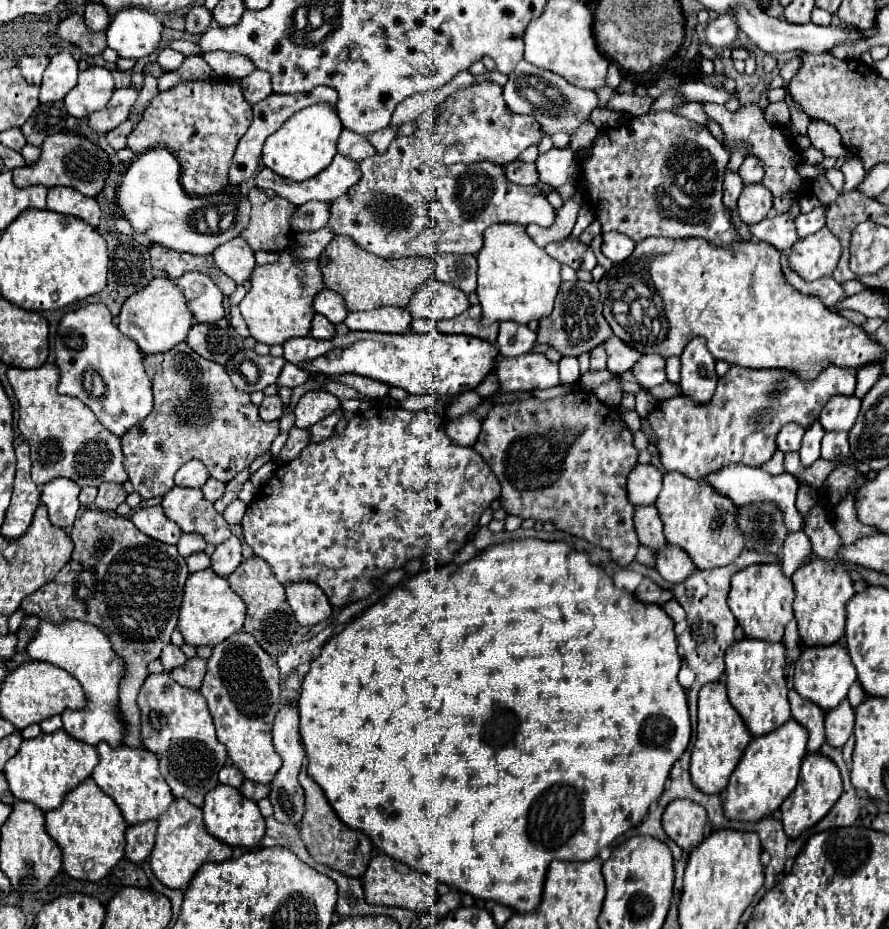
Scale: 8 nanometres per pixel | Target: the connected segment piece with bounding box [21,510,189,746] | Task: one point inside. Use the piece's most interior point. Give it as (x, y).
(135, 583)

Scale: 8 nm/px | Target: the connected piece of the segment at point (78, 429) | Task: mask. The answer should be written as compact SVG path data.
M43 364L35 370L9 368L7 378L19 400L19 432L31 446L31 476L37 486L59 476L79 486L127 480L119 438L105 430L79 398L57 392L59 368L55 364Z

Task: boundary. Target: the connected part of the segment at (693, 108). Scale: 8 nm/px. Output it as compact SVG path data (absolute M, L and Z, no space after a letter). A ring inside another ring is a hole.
M685 102L685 104L681 104L679 108L673 108L671 112L677 114L677 116L681 116L681 118L689 118L689 120L693 120L693 122L705 124L705 122L707 122L707 114L701 112L701 110L703 110L703 108L701 108L699 102Z

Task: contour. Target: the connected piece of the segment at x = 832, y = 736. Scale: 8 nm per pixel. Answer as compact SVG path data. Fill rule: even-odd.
M843 700L837 708L833 708L833 712L827 712L827 716L825 716L827 742L835 748L843 748L843 744L853 734L853 726L855 726L853 708L847 700Z

